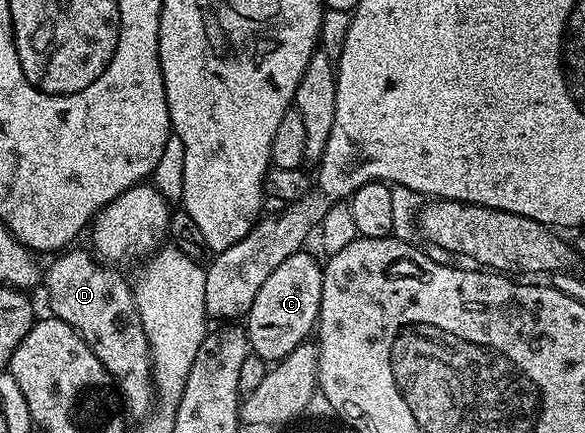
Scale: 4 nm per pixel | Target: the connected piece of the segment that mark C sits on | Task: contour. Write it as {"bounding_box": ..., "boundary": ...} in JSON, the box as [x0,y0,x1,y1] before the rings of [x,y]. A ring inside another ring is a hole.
{"bounding_box":[244,251,322,363],"boundary":[[[301,251],[290,255],[284,263],[276,268],[276,271],[264,280],[264,285],[256,293],[256,299],[252,300],[251,309],[244,316],[244,328],[246,338],[250,340],[250,348],[253,356],[267,363],[277,363],[287,357],[297,345],[303,344],[306,337],[315,332],[320,311],[320,295],[322,294],[322,265],[308,251]]]}

